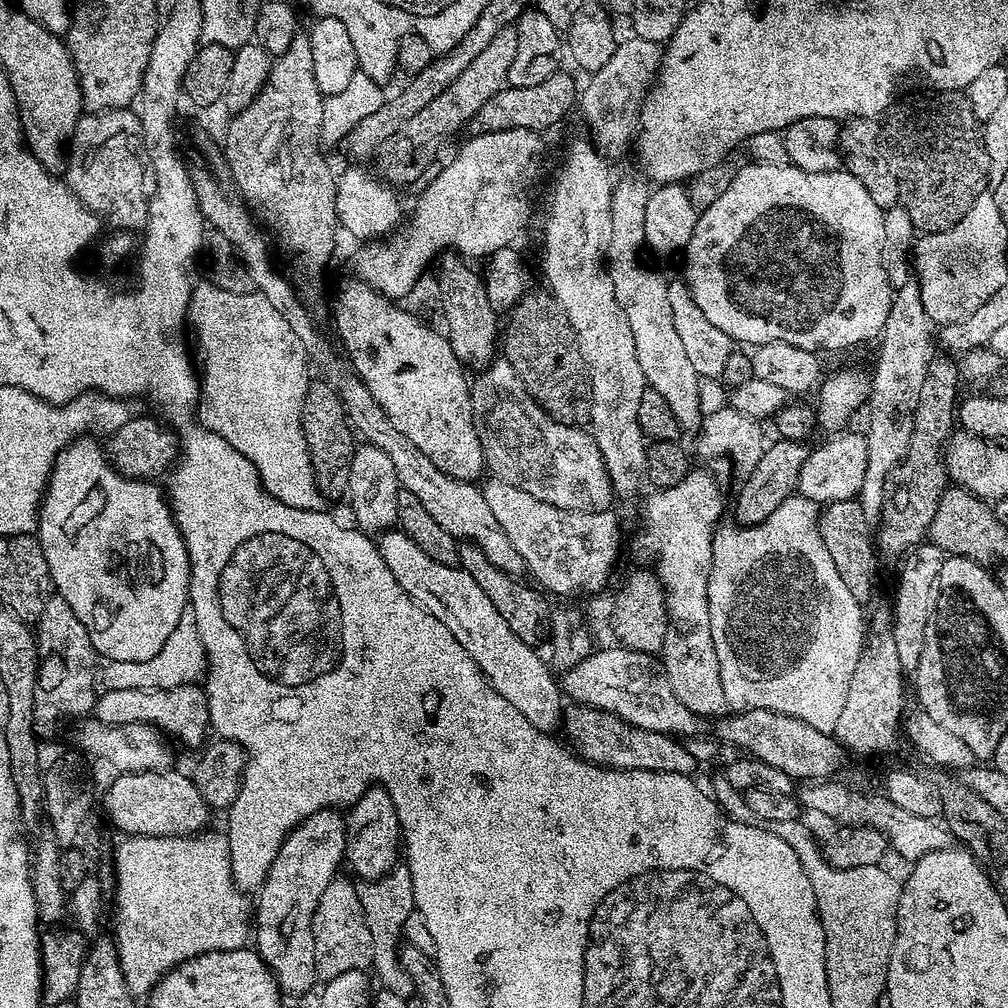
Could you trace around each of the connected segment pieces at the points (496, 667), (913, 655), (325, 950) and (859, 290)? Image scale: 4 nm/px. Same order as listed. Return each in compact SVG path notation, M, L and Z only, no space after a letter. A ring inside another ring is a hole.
M389 530L383 533L379 537L378 547L386 566L390 566L390 574L398 578L398 586L402 586L402 590L406 590L406 594L410 594L414 602L418 602L426 611L434 614L434 618L438 618L438 622L442 622L442 626L446 626L446 630L450 630L450 634L454 634L454 638L462 642L462 650L466 650L466 654L474 658L474 662L482 670L490 686L494 686L494 690L498 690L498 694L502 694L502 698L506 698L506 702L510 702L514 710L520 711L526 717L526 722L530 722L538 730L551 733L552 727L555 724L557 727L562 720L562 707L560 708L562 690L557 677L549 667L549 661L543 655L540 657L536 653L539 651L533 645L522 642L522 638L518 638L518 634L514 634L514 630L506 626L502 614L498 614L494 602L490 602L482 586L478 586L478 582L470 578L465 568L459 566L451 568L442 566L442 562L434 562L434 558L429 558L424 551L418 550L418 546L414 546L414 542L405 532Z
M921 542L903 557L900 581L896 584L896 604L892 609L892 633L894 646L898 650L898 662L902 662L905 673L915 673L922 658L922 646L926 642L926 630L932 622L932 613L938 602L938 574L942 574L942 562L946 553L931 542Z
M337 875L326 890L312 915L314 934L314 966L317 977L327 982L346 974L346 970L368 970L372 967L372 939L370 926L366 926L366 914L362 910L359 887L344 877Z
M748 162L745 168L737 167L732 174L730 186L721 194L705 212L699 213L694 226L694 234L690 234L690 242L684 248L683 283L687 284L694 302L698 302L698 310L706 314L709 322L714 322L722 334L729 336L732 341L740 340L747 346L765 344L766 342L790 342L790 346L798 346L802 350L815 353L836 352L839 348L852 348L863 340L875 341L886 326L886 318L892 307L894 284L892 286L890 273L885 268L882 250L884 246L885 226L883 216L885 209L877 206L874 198L858 178L854 178L847 170L810 174L806 170L798 170L792 164L757 164Z

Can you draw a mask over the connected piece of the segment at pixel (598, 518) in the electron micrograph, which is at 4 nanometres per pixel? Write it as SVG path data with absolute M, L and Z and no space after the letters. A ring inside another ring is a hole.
M495 478L485 479L482 487L498 526L506 530L506 538L510 538L514 550L522 554L527 575L532 575L531 579L541 589L568 596L571 592L596 592L607 582L620 548L615 511L562 510L534 498L534 494L526 494L526 490L518 490L518 486L510 486L510 482Z

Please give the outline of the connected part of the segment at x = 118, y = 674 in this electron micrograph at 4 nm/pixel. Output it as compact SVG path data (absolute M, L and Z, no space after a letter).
M191 610L184 611L182 618L178 618L178 626L174 626L174 634L170 634L170 638L166 638L166 646L162 646L162 650L158 650L158 654L154 654L154 658L146 658L146 662L113 660L107 667L108 673L105 676L103 673L102 680L110 688L165 689L197 683L205 675L206 661L202 638L198 638L198 626L194 622L194 614Z

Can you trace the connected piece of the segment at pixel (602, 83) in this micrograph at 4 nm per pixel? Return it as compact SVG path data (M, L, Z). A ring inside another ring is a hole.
M635 34L629 37L617 43L614 54L605 66L585 79L587 82L585 86L583 83L578 98L578 108L584 114L593 147L609 159L620 157L627 147L631 147L639 131L643 99L655 83L662 55L661 47L649 39Z

